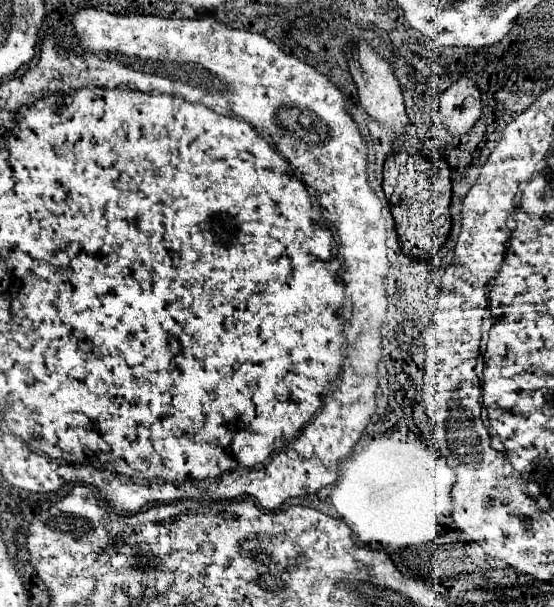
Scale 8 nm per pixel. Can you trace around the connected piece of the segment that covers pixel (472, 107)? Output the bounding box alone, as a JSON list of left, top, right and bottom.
[434,75,480,135]

